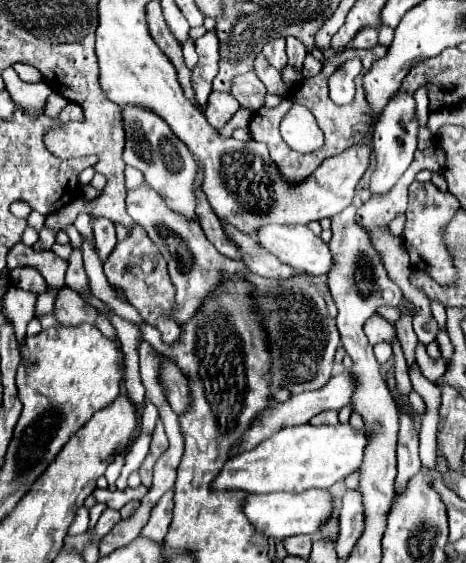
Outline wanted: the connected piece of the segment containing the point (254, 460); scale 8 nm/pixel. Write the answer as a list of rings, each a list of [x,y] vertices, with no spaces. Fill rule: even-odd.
[[[350,424],[336,426],[292,426],[276,432],[272,438],[264,440],[250,452],[242,452],[230,458],[220,474],[212,482],[212,490],[242,490],[248,494],[268,494],[268,492],[300,492],[310,488],[320,488],[330,492],[330,488],[341,483],[350,472],[360,468],[362,452],[366,446],[366,426],[356,432]]]

